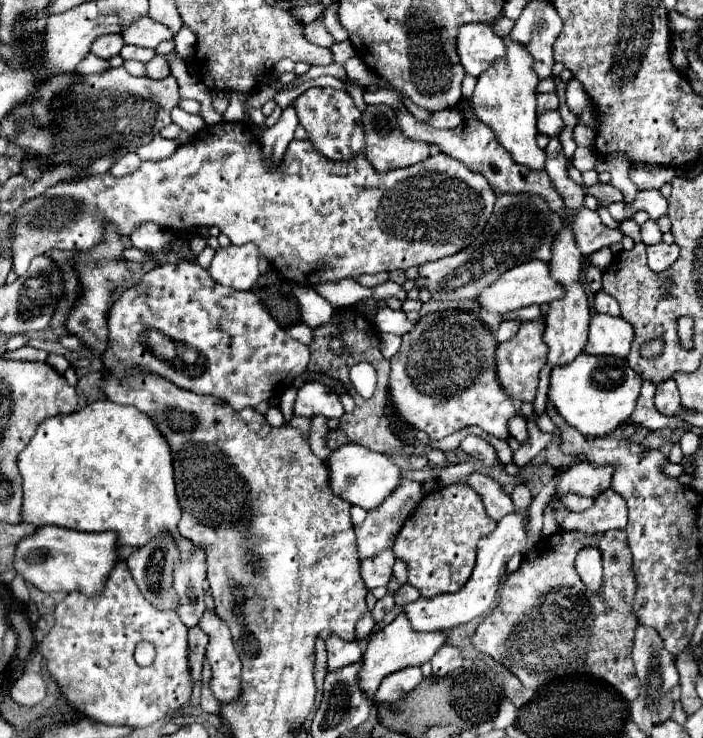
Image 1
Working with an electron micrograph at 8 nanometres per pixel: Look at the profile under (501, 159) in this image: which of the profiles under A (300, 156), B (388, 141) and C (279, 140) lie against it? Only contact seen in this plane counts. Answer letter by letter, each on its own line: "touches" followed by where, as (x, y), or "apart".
A: touches (471, 169)
B: touches (406, 133)
C: apart

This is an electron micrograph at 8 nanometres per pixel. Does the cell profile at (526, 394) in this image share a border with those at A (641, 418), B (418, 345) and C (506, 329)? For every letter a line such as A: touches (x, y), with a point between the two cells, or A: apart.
A: apart
B: touches (498, 377)
C: touches (512, 335)

